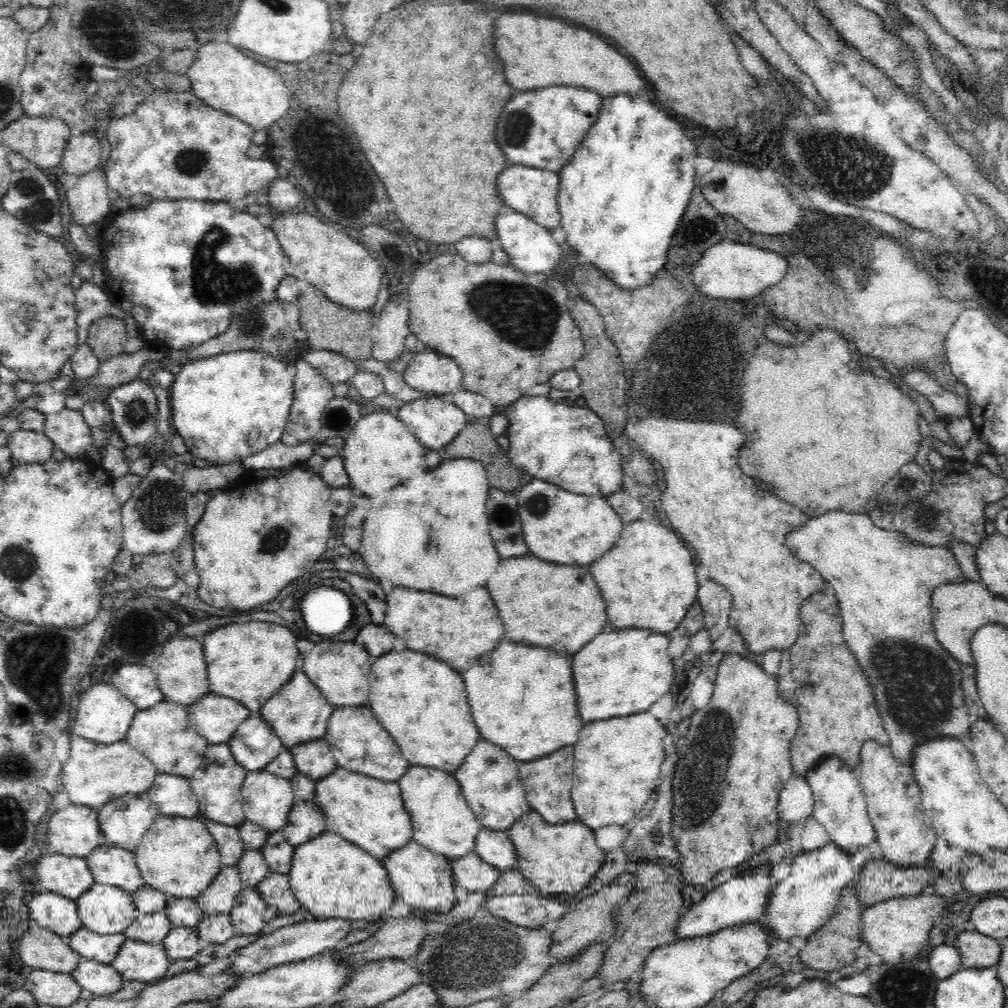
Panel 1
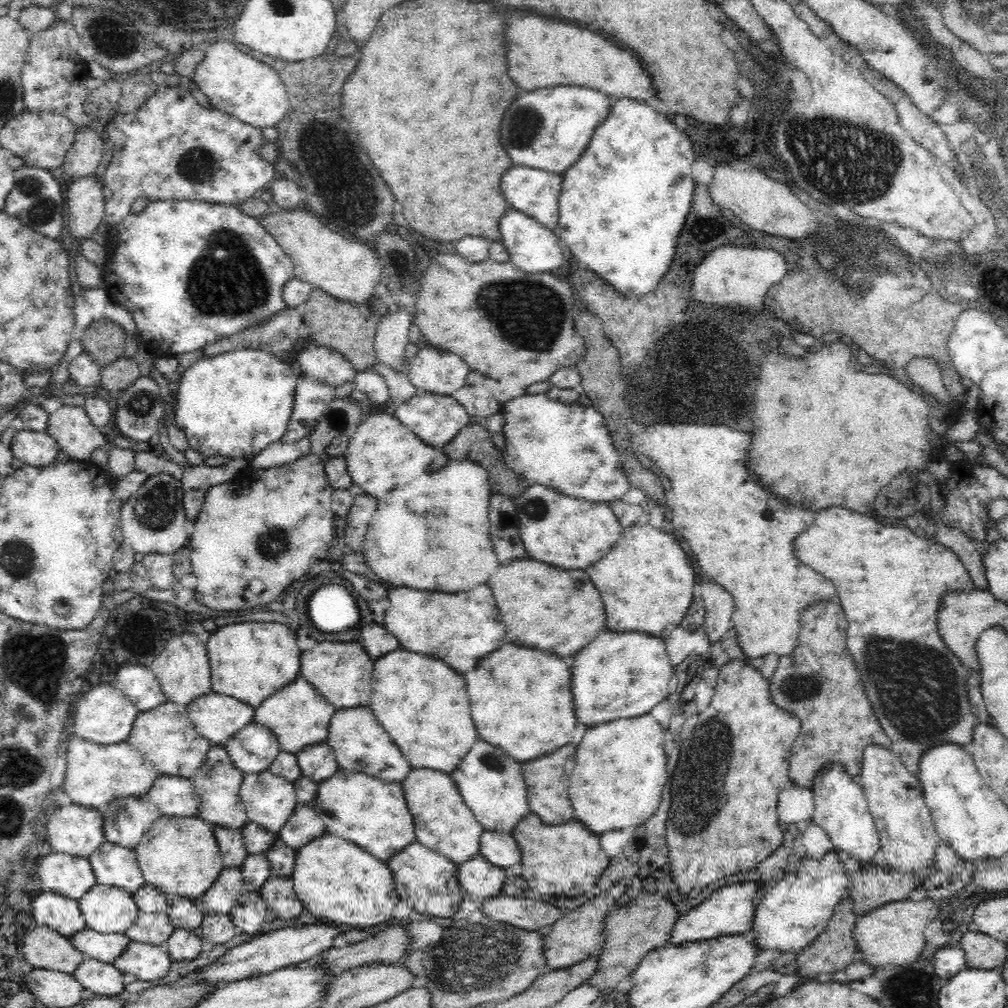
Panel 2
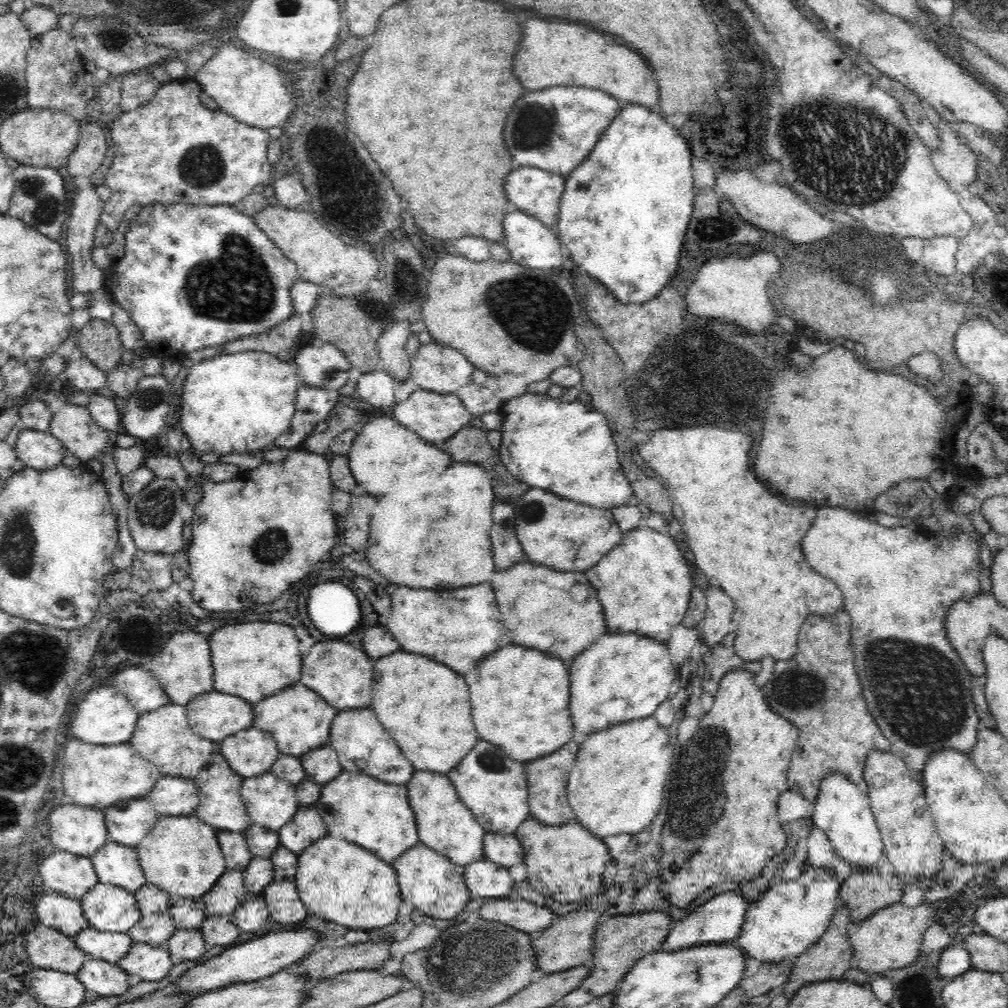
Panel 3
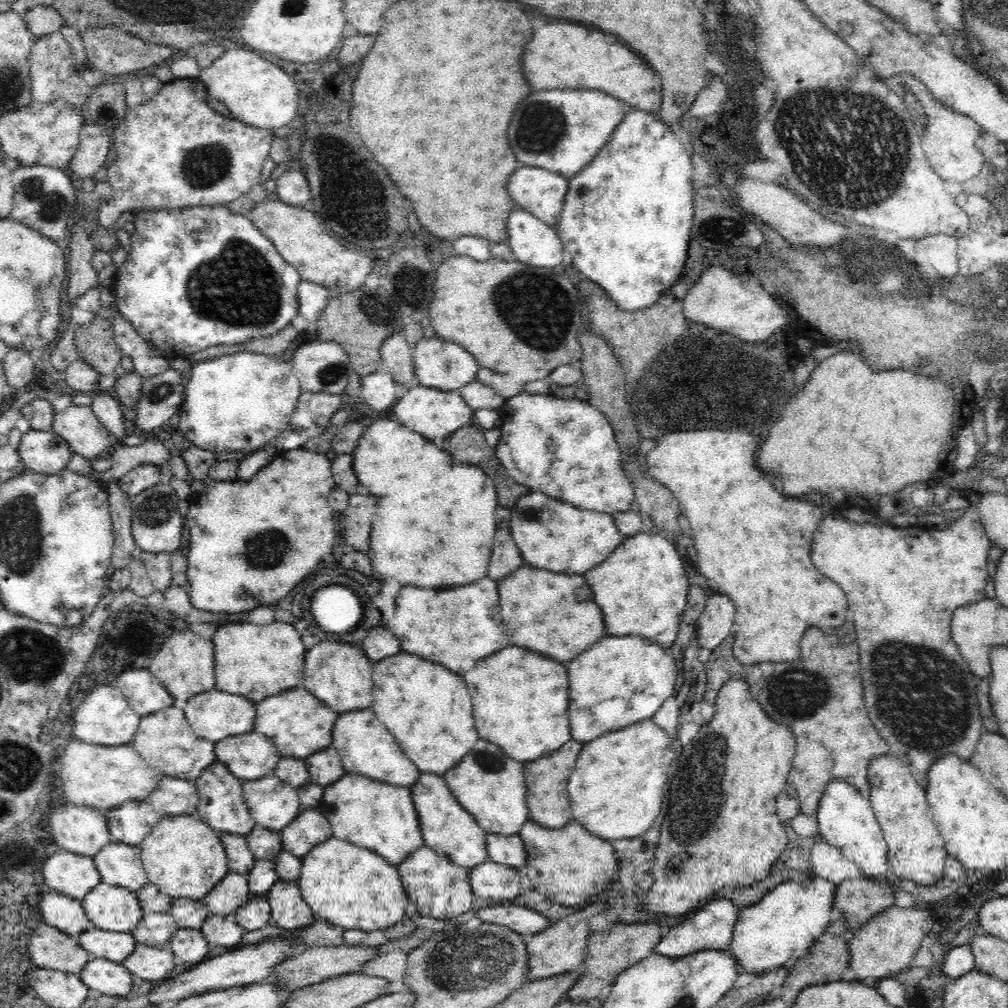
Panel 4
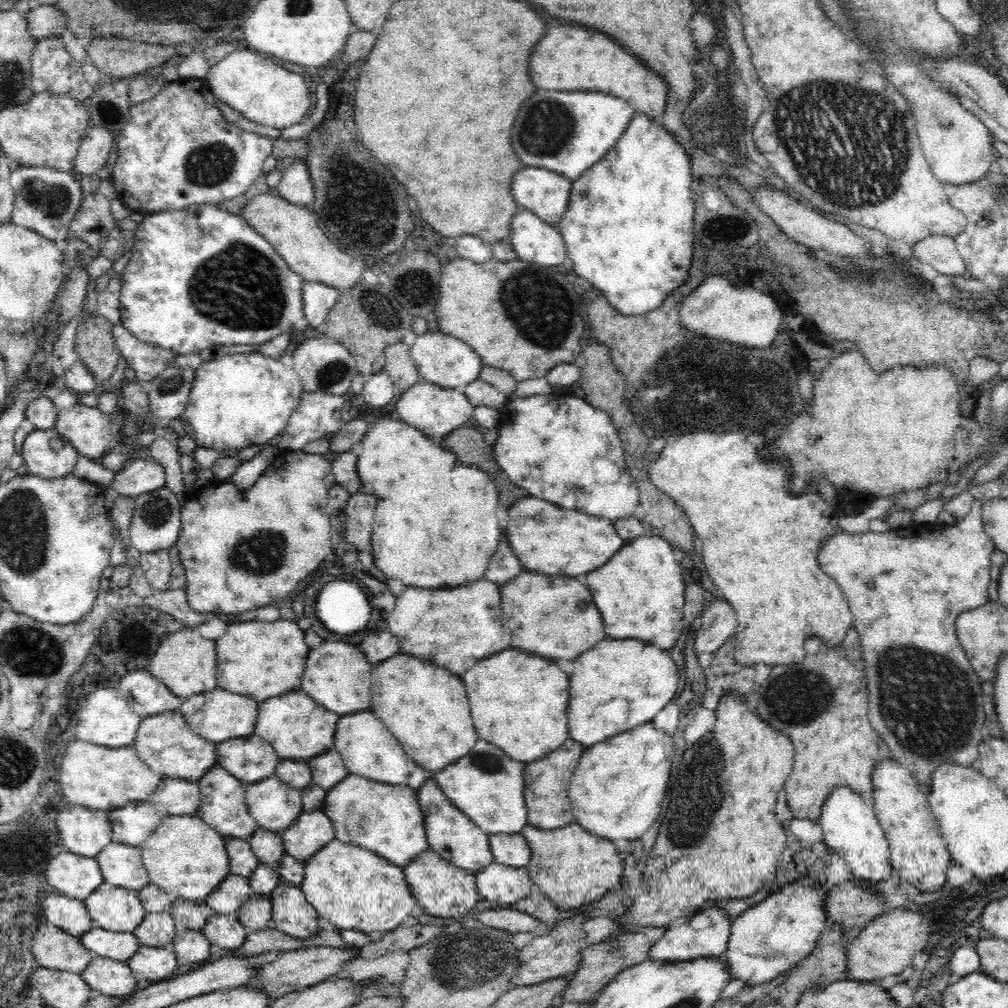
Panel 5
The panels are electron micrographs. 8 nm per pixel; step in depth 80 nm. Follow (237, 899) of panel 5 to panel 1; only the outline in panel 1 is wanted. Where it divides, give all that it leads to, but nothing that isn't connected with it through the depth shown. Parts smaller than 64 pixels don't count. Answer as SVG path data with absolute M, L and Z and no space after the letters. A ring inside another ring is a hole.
M222 863L222 868L212 884L204 889L195 899L198 908L204 914L231 914L232 908L240 900L243 882L236 865L227 866Z

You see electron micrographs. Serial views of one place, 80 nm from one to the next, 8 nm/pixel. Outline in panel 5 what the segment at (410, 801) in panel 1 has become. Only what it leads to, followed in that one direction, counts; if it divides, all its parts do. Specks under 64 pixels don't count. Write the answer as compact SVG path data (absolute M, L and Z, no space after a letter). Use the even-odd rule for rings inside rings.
M427 778L425 783L417 790L420 809L422 809L424 815L429 848L457 868L476 874L484 869L484 866L495 862L494 855L490 850L489 834L478 828L472 822L472 819L468 818L468 815L451 804L441 792L440 785L432 778Z

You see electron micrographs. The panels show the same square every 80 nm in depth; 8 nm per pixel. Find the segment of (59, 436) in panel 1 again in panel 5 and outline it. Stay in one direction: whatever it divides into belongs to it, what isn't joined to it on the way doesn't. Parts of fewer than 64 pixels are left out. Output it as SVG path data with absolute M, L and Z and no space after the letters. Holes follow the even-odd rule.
M78 403L64 409L57 413L55 428L70 440L78 454L96 460L107 454L116 439L112 420L96 406L84 406Z

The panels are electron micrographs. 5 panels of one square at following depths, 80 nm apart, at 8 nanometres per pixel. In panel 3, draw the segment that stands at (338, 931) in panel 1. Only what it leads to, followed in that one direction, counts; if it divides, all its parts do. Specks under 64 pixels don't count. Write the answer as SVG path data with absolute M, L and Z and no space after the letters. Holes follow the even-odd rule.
M312 929L282 930L266 933L259 937L256 936L256 938L241 945L235 945L226 950L226 952L210 958L204 964L196 965L172 984L177 986L178 991L176 993L188 993L189 995L197 996L234 983L252 982L268 978L279 970L291 967L300 962L300 960L304 960L305 956L312 954L314 946L320 941L320 933Z

